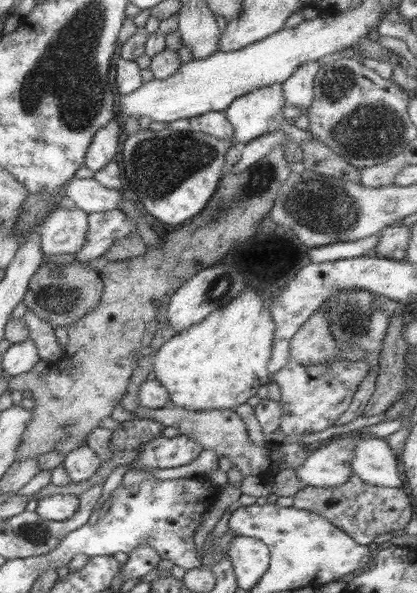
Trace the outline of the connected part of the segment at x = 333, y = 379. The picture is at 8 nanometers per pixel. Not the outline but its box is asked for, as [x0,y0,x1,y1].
[271,359,368,440]

